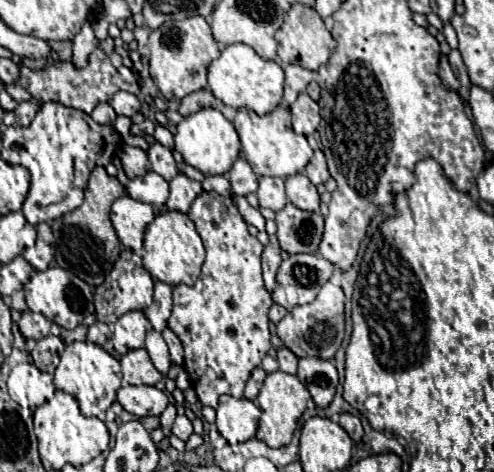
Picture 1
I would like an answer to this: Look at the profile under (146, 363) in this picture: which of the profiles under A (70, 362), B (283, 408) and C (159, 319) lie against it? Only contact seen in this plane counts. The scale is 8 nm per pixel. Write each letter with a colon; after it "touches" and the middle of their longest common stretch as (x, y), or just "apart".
A: touches (120, 369)
B: apart
C: apart

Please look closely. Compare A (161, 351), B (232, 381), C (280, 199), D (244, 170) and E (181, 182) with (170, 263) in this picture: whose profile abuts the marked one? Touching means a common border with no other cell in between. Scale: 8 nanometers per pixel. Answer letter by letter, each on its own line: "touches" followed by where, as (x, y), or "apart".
A: apart
B: touches (204, 249)
C: apart
D: apart
E: touches (175, 209)

